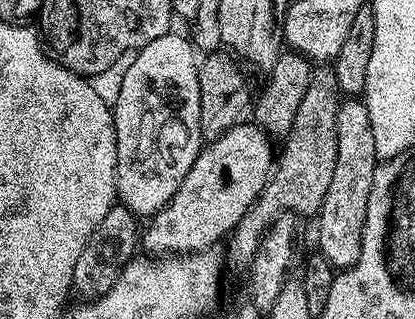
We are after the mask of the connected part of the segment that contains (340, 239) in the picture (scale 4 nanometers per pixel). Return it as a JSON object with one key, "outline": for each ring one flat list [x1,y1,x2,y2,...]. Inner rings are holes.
{"outline":[[358,97,339,102,336,113,336,173,332,173,332,185,328,185,328,193,324,193,322,207,316,216,317,250,335,269,356,265,360,257,362,221,368,205,368,193,372,189,374,168,379,162,365,102]]}

